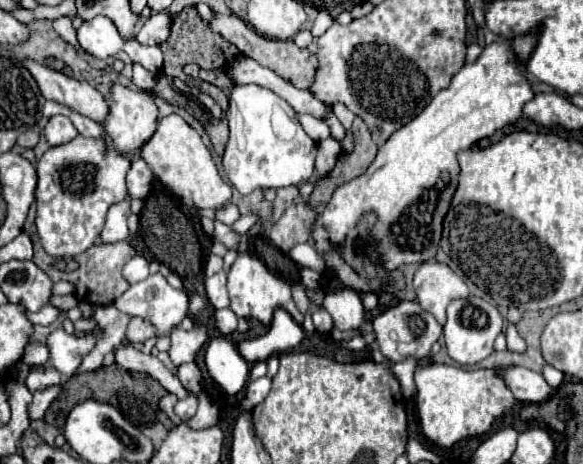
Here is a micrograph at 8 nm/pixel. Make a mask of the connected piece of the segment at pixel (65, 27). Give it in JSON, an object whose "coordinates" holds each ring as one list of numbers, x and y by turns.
{"coordinates":[[60,16,58,20,56,20,56,26,54,26,54,30,68,42,68,44,72,44,78,52,84,52,82,48,80,48,80,44,78,44,78,38,76,38,76,28,72,26,72,18,68,18,68,16]]}

